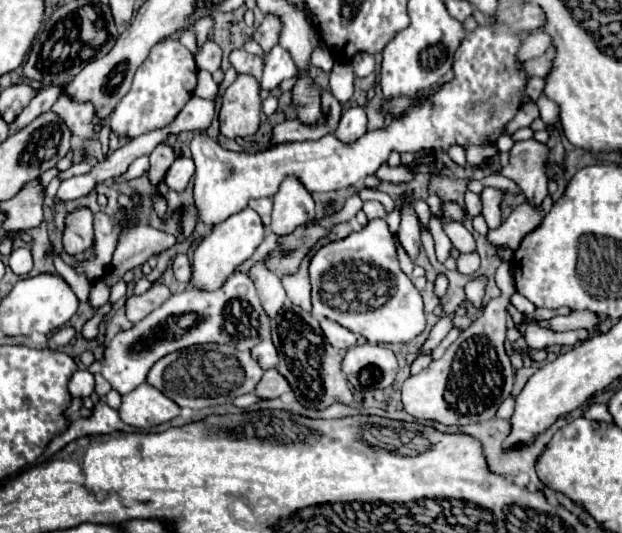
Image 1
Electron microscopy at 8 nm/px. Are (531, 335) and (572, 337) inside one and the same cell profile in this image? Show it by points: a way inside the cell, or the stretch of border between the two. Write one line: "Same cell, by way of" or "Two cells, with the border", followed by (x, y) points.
Same cell, by way of (551, 338)

